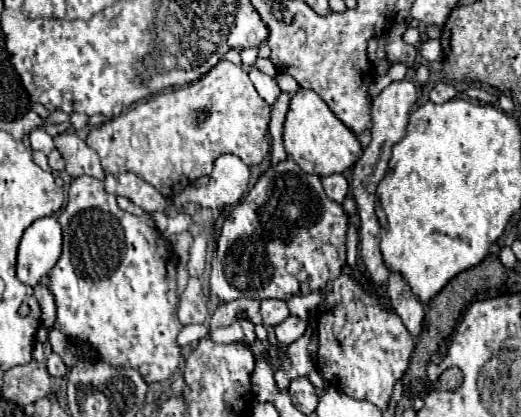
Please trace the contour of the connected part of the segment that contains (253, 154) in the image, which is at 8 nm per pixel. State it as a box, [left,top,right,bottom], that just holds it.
[86,59,272,197]

